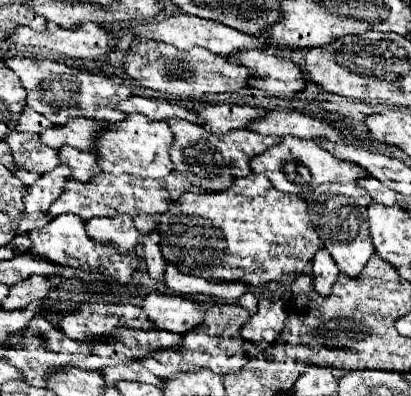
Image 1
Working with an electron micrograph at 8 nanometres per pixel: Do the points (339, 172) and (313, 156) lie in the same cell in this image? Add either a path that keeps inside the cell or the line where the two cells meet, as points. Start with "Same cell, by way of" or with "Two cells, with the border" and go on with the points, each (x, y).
Same cell, by way of (326, 160)

